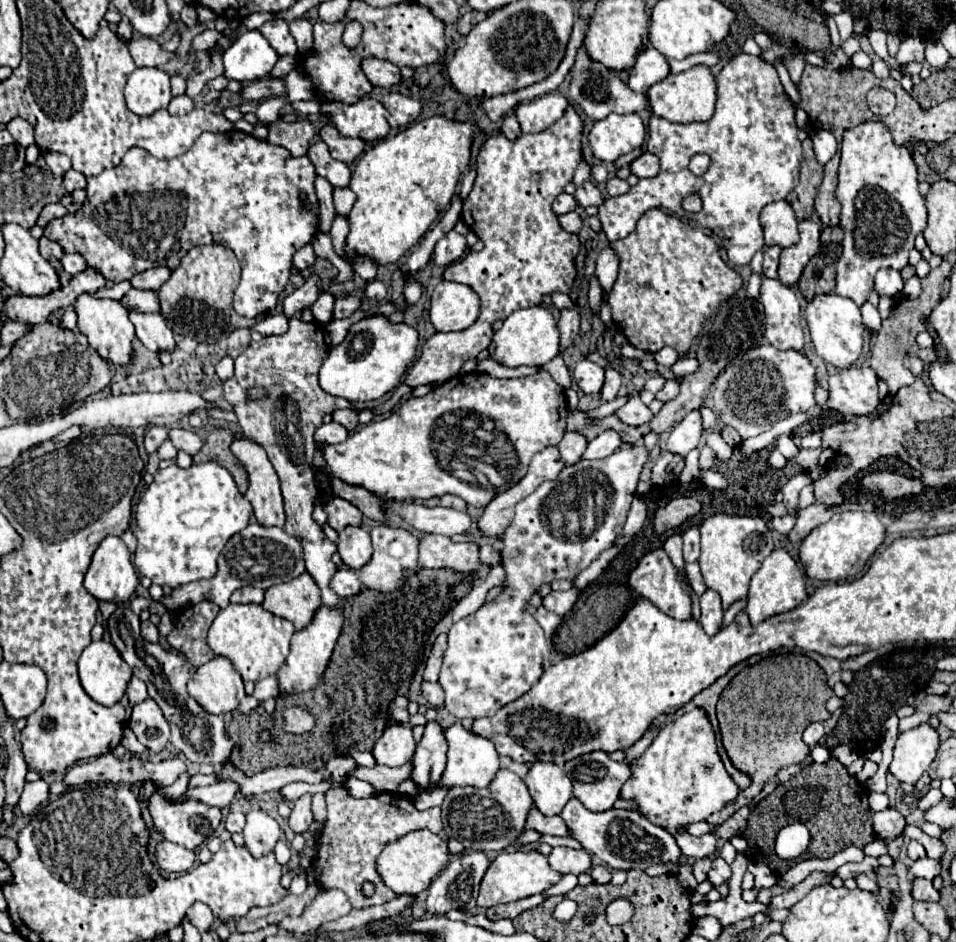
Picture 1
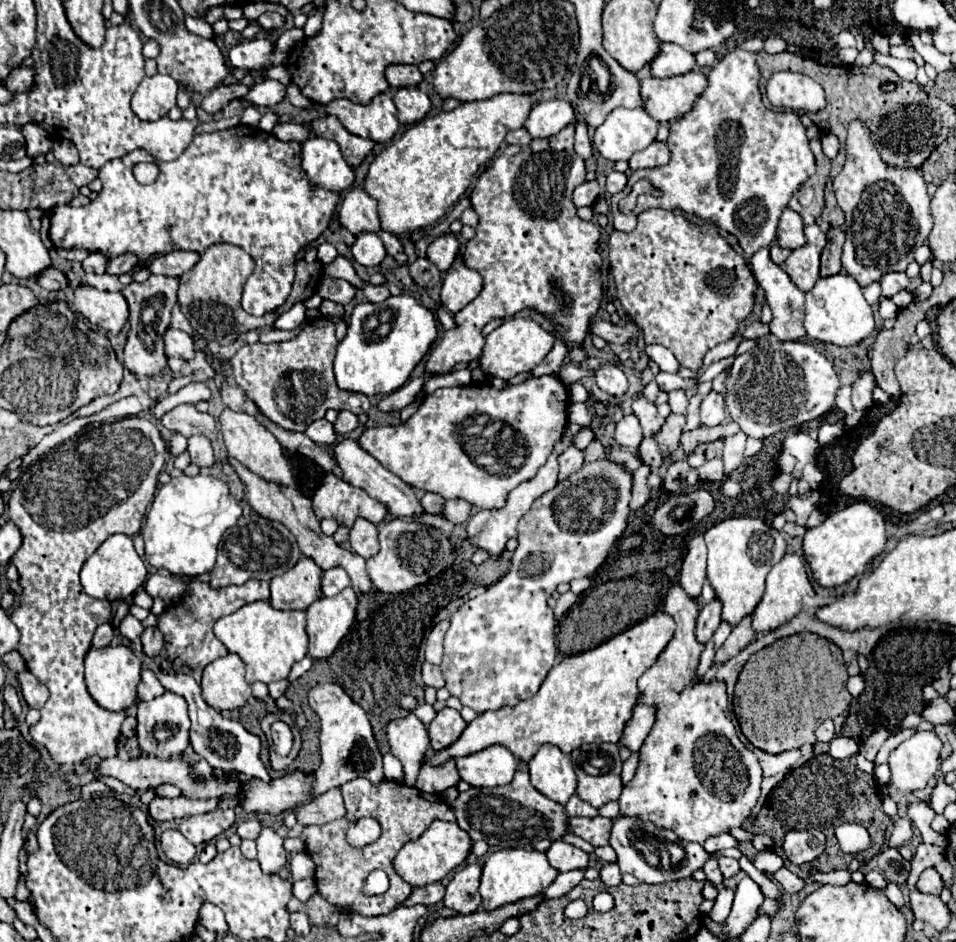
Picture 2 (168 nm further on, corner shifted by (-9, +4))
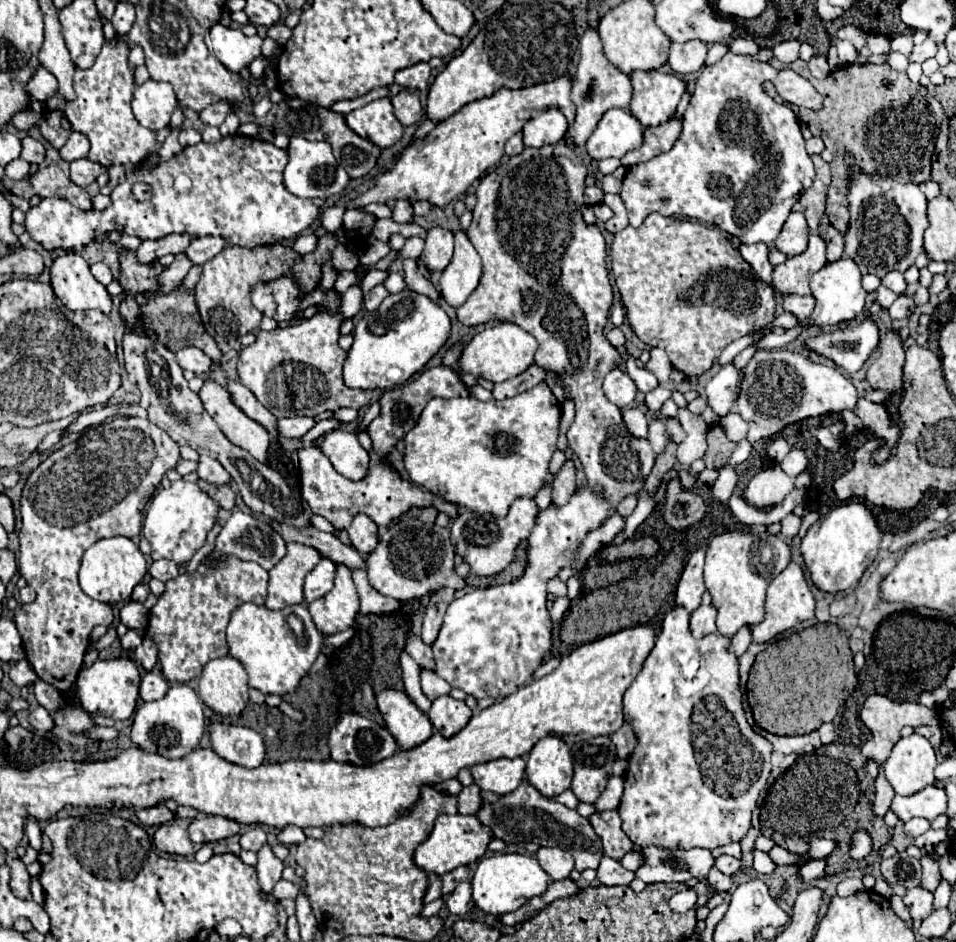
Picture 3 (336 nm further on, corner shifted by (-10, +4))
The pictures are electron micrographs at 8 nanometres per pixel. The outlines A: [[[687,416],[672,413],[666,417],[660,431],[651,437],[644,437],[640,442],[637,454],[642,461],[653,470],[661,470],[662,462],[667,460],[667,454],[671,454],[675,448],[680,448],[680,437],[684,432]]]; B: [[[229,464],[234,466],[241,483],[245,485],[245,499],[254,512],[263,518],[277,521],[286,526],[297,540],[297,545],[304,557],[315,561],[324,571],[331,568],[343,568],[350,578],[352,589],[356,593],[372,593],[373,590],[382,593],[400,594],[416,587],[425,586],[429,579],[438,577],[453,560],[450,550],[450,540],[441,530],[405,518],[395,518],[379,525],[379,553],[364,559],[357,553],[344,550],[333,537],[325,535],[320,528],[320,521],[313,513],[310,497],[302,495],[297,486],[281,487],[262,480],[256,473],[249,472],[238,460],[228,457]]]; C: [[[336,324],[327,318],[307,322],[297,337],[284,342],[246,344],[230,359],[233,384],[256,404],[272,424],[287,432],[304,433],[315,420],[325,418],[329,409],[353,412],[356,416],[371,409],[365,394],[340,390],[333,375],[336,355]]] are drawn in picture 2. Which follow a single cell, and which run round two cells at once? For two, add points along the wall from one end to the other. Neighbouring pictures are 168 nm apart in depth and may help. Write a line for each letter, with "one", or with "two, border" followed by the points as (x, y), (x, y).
A: one
B: two, border (366, 559), (366, 573), (373, 585), (373, 589)
C: one

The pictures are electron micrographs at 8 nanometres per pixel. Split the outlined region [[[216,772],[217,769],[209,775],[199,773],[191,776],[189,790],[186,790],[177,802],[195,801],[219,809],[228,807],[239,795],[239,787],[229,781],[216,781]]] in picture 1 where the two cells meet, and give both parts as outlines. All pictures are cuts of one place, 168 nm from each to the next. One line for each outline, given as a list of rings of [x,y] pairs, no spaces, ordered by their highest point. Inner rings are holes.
[[[215,769],[215,772],[209,775],[199,773],[191,776],[190,782],[188,783],[189,789],[214,784],[216,782],[216,772],[218,772],[217,769]]]
[[[216,781],[214,784],[199,786],[186,790],[177,802],[195,801],[206,804],[208,807],[223,809],[228,807],[232,800],[239,795],[237,784],[229,781]]]

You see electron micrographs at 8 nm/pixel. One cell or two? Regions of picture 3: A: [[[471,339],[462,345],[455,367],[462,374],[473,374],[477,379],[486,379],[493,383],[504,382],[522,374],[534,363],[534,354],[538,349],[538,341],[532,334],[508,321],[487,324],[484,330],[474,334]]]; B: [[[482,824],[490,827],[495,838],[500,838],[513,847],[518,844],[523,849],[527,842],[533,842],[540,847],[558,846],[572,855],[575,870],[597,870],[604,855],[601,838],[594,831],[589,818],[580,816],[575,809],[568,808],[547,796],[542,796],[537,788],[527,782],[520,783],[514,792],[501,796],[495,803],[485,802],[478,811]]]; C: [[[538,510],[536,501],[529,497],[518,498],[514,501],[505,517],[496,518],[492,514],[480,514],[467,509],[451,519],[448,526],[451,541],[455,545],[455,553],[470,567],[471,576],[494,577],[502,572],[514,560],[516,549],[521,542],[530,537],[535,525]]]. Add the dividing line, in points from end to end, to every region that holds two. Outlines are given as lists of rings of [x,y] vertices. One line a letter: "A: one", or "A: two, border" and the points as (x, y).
A: one
B: one
C: one

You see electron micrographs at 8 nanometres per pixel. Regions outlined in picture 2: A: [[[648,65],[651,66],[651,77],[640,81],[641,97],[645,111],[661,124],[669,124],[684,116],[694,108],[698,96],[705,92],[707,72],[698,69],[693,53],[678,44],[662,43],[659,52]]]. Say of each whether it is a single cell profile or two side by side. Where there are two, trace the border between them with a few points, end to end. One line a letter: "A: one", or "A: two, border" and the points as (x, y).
A: two, border (697, 69), (671, 77), (651, 77)

